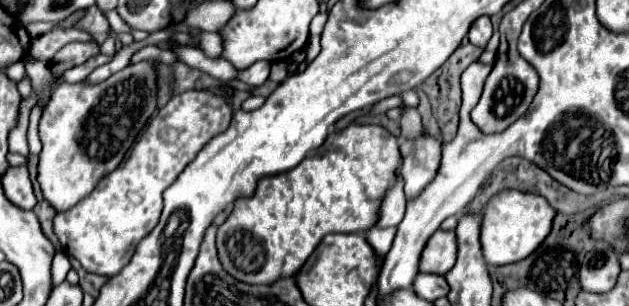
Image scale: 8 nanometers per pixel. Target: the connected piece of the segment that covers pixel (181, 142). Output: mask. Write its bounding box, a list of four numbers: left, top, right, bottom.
[54,91,230,277]

